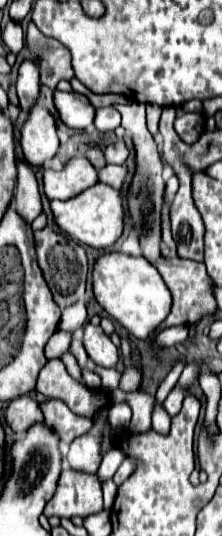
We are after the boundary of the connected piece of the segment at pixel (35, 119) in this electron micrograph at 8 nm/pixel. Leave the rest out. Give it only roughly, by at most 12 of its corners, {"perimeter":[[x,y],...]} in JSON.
{"perimeter":[[35,104],[21,128],[25,162],[59,150],[57,120]]}

